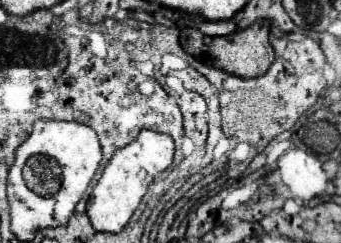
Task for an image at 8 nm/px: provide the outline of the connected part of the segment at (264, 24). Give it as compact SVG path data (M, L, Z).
M255 21L251 27L231 33L227 37L207 37L199 29L183 29L179 39L181 39L181 47L195 59L237 77L259 77L275 61L273 47L269 41L269 21Z

